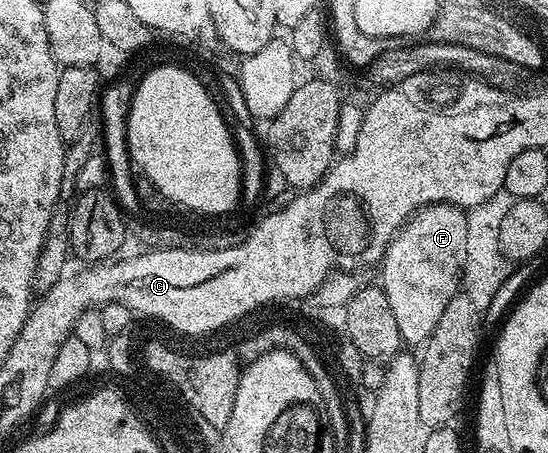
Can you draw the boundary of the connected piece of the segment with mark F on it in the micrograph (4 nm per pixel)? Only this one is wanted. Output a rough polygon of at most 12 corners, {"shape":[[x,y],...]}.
{"shape":[[427,205],[385,251],[402,340],[426,345],[463,277],[467,215]]}

